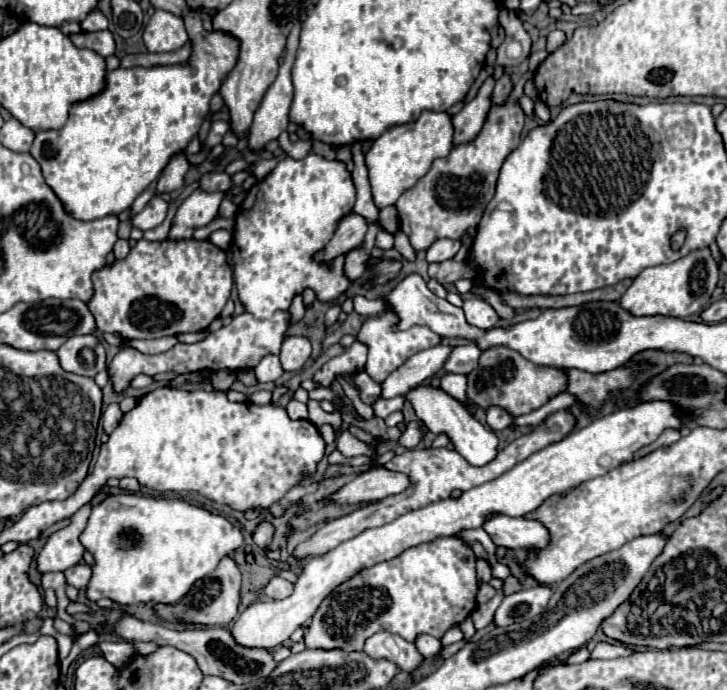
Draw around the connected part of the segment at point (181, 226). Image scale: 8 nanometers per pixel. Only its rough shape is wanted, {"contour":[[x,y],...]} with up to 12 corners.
{"contour":[[192,191],[178,207],[168,239],[190,239],[208,225],[224,193]]}

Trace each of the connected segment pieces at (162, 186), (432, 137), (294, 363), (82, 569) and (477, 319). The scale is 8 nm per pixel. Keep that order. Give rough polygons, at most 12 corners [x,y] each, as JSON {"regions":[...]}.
{"regions":[[[182,153],[172,157],[158,179],[158,193],[184,185],[190,165]],[[424,111],[366,153],[376,207],[394,205],[454,147],[452,117]],[[286,337],[280,349],[284,371],[300,371],[310,357],[306,337]],[[86,563],[66,569],[68,585],[84,589],[92,569]],[[480,297],[462,305],[466,321],[480,329],[500,323],[498,313]]]}

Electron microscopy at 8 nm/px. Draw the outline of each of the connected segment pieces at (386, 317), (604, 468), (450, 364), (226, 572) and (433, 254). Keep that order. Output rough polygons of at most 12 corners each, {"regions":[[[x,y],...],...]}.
{"regions":[[[398,315],[368,317],[356,339],[364,371],[386,381],[414,353],[440,343],[428,327],[396,331]],[[668,401],[592,421],[502,477],[310,559],[250,605],[236,643],[274,649],[362,569],[524,517],[688,419]],[[474,343],[456,347],[444,371],[468,375],[478,367]],[[230,557],[196,581],[168,621],[226,627],[238,613],[240,571]],[[438,239],[428,251],[428,263],[452,259],[462,241]]]}

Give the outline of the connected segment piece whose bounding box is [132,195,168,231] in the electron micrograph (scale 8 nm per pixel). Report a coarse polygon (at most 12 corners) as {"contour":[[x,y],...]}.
{"contour":[[156,195],[132,225],[154,229],[166,219],[168,203]]}

